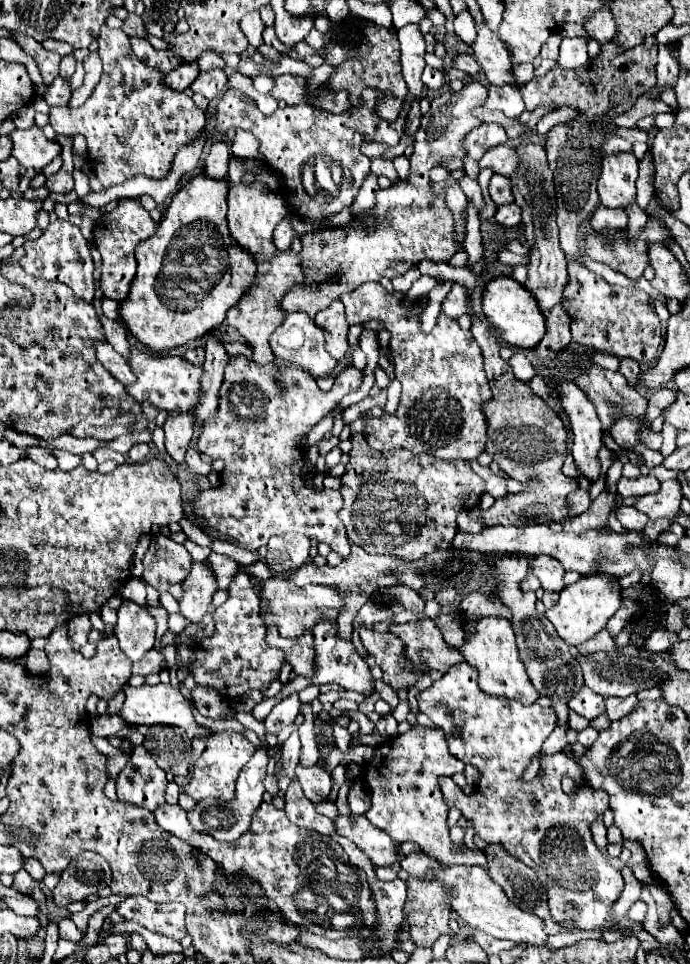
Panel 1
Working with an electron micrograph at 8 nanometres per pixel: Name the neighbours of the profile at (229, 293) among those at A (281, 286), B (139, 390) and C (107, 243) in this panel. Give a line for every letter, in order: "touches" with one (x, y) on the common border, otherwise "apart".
A: touches (244, 291)
B: touches (156, 353)
C: touches (136, 262)

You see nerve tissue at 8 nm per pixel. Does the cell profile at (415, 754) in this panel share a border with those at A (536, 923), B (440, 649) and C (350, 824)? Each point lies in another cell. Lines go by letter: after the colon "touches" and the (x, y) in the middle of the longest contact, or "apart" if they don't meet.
A: touches (450, 864)
B: apart
C: touches (379, 828)

